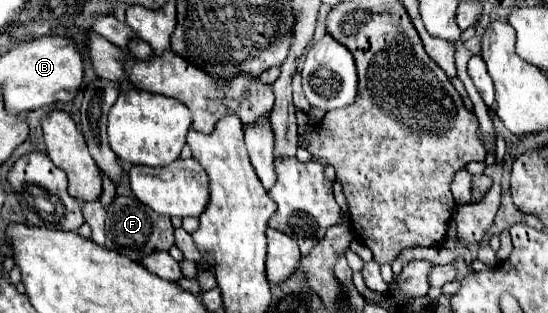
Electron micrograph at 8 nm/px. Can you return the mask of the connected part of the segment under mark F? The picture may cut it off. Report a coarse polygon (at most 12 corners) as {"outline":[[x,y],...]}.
{"outline":[[116,196],[106,248],[132,260],[174,246],[174,226],[146,204]]}

